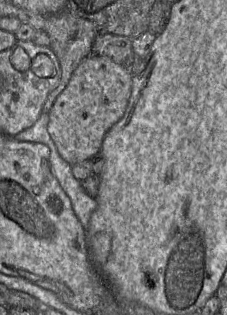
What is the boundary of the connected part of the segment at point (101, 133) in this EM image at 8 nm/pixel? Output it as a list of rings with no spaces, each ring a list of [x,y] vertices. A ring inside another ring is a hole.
[[[91,54],[74,70],[66,88],[49,112],[48,133],[60,156],[71,166],[89,160],[101,151],[106,133],[124,115],[131,94],[133,77],[122,64]]]

